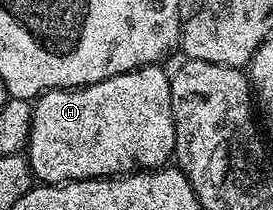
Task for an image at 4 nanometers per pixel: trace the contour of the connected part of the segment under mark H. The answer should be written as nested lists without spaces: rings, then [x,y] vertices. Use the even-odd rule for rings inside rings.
[[[148,64],[84,88],[56,88],[32,104],[26,159],[40,184],[99,180],[163,168],[176,150],[172,82],[160,64]]]

